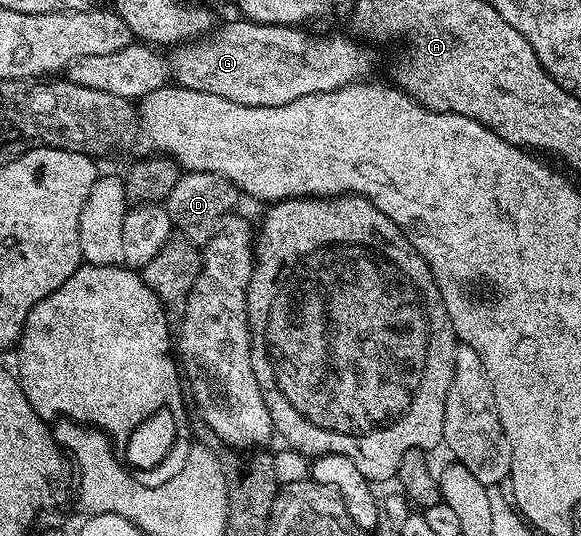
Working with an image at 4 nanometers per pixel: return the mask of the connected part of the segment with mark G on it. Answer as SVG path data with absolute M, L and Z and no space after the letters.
M240 20L241 22L229 22L226 26L218 25L216 29L205 35L204 38L198 38L191 42L182 42L168 55L169 73L172 81L176 85L194 90L195 92L207 92L207 96L223 96L223 100L231 100L231 104L243 104L244 106L282 106L291 104L291 100L299 100L299 96L311 96L319 92L331 92L344 86L350 86L351 83L364 79L373 70L373 54L365 46L360 46L356 42L358 39L344 38L341 34L308 34L308 29L301 26L276 26L275 24L263 24L262 22L251 22Z

